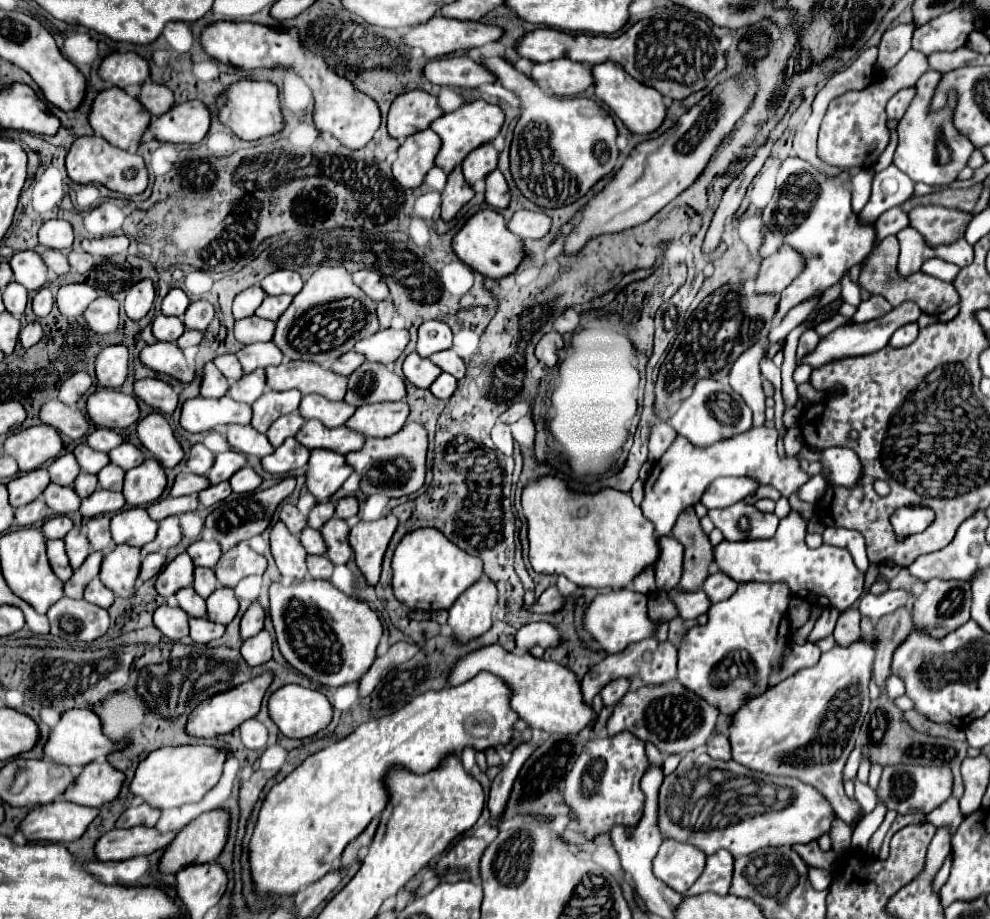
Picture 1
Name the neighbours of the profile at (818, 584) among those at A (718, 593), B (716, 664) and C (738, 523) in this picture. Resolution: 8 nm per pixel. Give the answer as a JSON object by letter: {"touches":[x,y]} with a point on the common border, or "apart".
{"A":{"touches":[729,576]},"B":{"touches":[770,582]},"C":{"touches":[755,539]}}

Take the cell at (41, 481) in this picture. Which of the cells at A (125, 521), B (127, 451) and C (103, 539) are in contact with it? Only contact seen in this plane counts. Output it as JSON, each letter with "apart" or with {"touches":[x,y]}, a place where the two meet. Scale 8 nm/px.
{"A":"apart","B":"apart","C":"apart"}

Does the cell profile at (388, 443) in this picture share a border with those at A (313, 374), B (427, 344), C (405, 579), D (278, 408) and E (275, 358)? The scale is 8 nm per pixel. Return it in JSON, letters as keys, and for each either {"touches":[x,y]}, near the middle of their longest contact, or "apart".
{"A":"apart","B":"apart","C":"apart","D":"apart","E":"apart"}

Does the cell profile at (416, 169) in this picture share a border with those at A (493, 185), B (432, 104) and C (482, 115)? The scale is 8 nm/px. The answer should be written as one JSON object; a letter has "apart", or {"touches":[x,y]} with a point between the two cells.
{"A":"apart","B":{"touches":[415,133]},"C":{"touches":[440,143]}}

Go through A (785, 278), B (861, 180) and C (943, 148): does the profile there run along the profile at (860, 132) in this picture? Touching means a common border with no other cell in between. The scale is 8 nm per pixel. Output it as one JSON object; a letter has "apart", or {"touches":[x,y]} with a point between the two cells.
{"A":"apart","B":{"touches":[863,167]},"C":{"touches":[920,77]}}

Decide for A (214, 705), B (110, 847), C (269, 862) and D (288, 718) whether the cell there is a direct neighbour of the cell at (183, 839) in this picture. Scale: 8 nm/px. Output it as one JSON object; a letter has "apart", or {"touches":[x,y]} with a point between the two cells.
{"A":"apart","B":{"touches":[172,841]},"C":"apart","D":"apart"}

